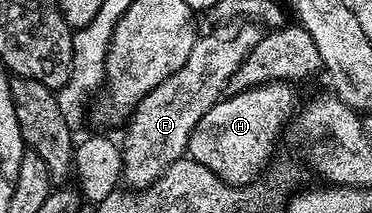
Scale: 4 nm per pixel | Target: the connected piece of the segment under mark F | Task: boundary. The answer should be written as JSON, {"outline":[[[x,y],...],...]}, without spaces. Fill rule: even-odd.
{"outline":[[[246,23],[250,24],[224,24],[220,28],[212,29],[207,36],[199,35],[192,46],[192,54],[188,54],[188,62],[184,62],[184,66],[176,70],[176,74],[164,78],[164,82],[160,82],[160,86],[149,92],[131,111],[128,123],[125,125],[126,137],[120,140],[121,179],[127,189],[137,190],[152,186],[152,182],[156,182],[156,178],[160,178],[160,174],[164,174],[164,170],[172,166],[172,162],[181,160],[187,155],[188,138],[196,128],[196,122],[200,122],[200,118],[204,118],[204,114],[208,114],[208,110],[212,110],[212,106],[223,99],[232,74],[236,74],[244,58],[248,58],[256,42],[260,42],[260,38],[264,35],[263,29],[257,23]]]}

